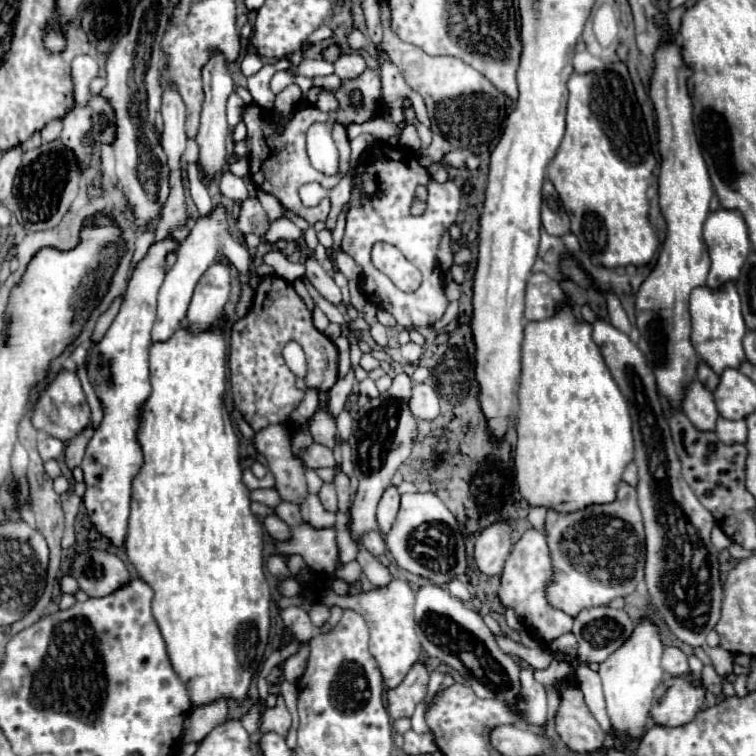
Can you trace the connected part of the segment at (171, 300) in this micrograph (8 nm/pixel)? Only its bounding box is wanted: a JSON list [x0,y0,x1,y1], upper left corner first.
[153,205,261,341]

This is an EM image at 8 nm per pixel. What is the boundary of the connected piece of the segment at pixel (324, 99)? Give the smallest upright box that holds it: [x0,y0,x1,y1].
[315,89,337,111]

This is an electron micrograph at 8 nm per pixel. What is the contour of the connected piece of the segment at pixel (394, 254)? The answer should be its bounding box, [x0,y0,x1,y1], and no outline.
[373,243,421,291]

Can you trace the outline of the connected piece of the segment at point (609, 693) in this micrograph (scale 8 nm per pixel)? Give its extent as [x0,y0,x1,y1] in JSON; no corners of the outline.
[599,617,665,743]

